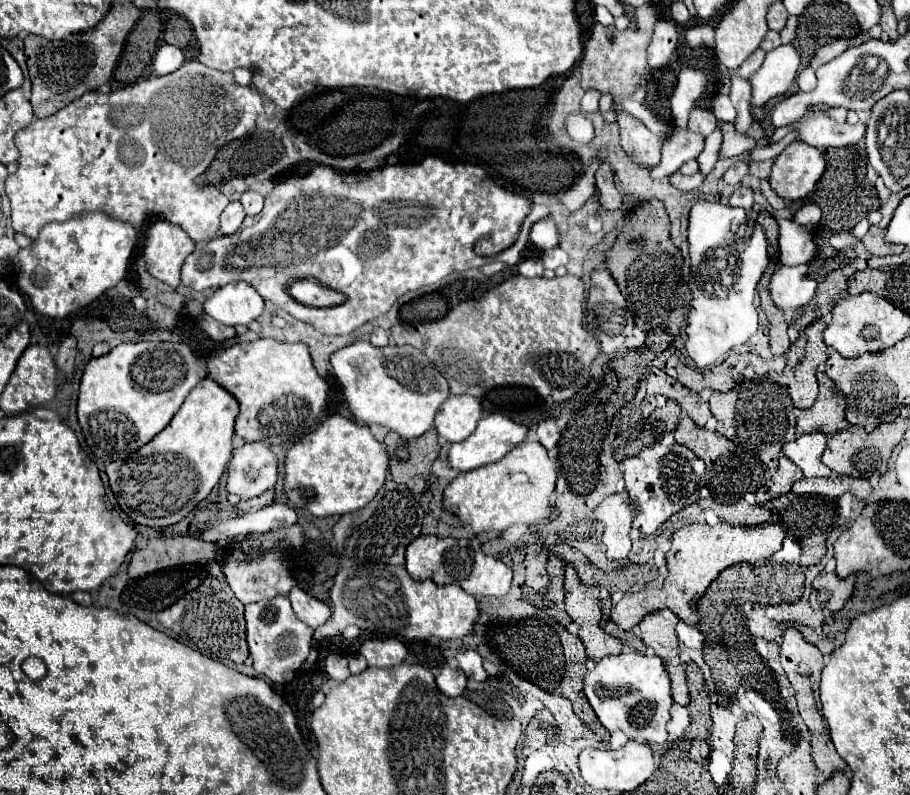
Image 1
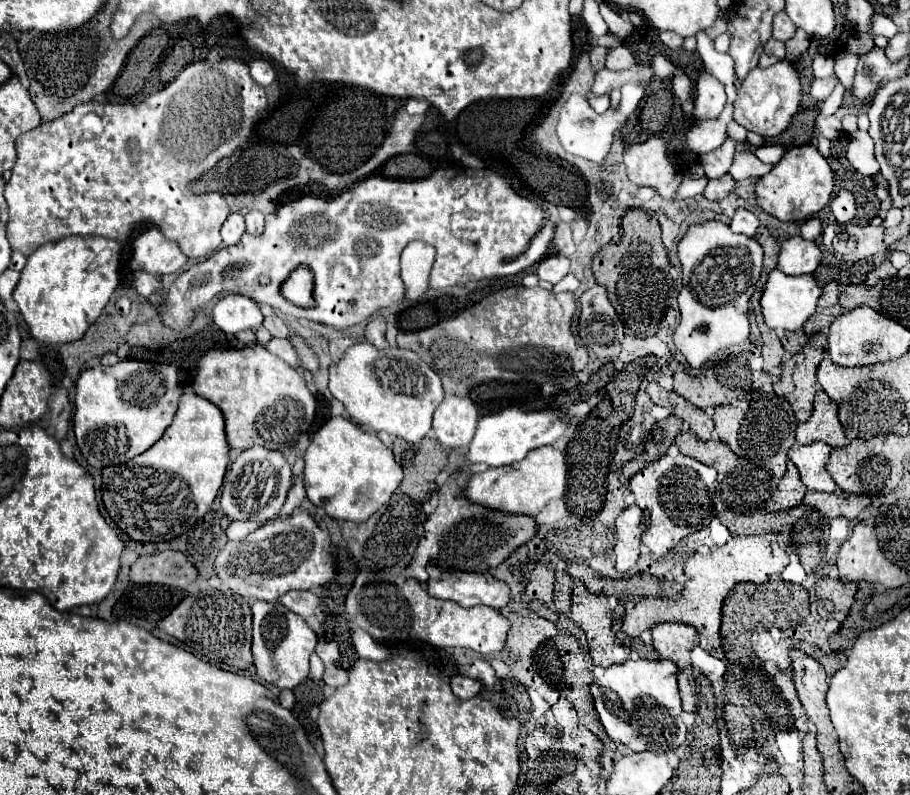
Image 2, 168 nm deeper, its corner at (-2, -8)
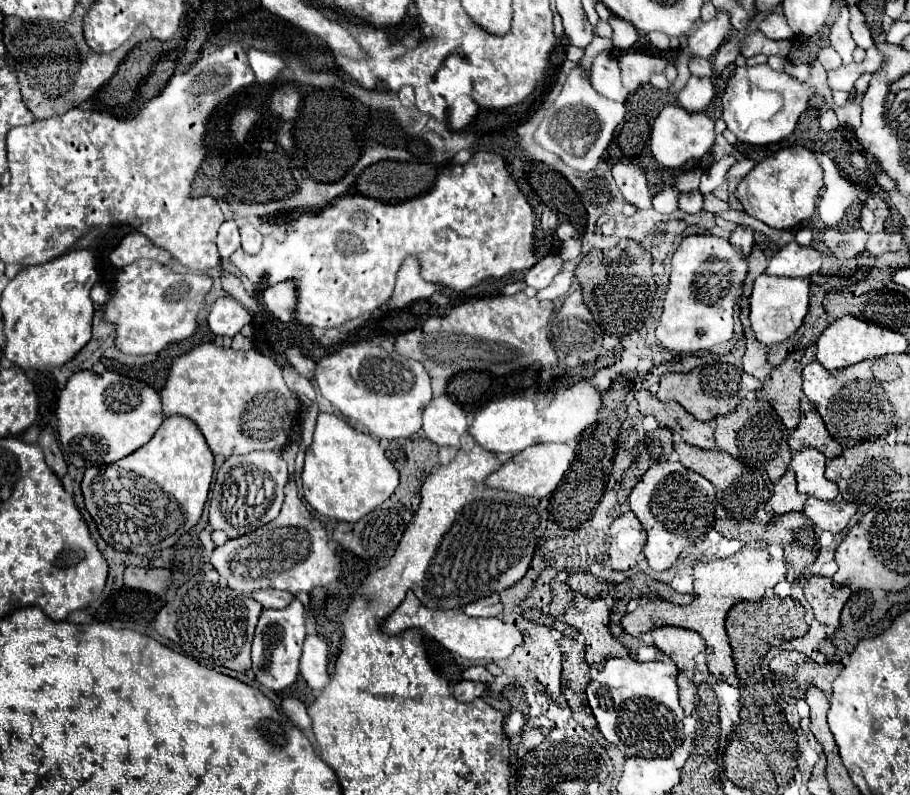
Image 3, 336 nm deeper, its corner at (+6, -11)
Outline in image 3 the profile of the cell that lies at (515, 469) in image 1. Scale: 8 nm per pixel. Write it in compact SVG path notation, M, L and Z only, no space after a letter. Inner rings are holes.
M533 444L531 448L525 448L523 452L515 454L507 462L503 462L501 468L495 470L487 478L485 486L541 500L541 498L545 498L545 496L555 492L557 484L561 482L563 474L567 472L569 464L573 462L573 454L575 454L575 446L573 444Z

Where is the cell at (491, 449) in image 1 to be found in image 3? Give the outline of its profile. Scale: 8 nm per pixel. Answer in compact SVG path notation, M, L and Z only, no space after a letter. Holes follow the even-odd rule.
M589 380L575 382L567 390L557 390L549 394L535 394L533 398L507 396L491 400L481 412L477 412L473 424L469 426L469 434L475 444L493 452L497 456L517 454L527 446L541 442L569 442L575 440L587 426L597 420L599 410L599 392L593 388Z

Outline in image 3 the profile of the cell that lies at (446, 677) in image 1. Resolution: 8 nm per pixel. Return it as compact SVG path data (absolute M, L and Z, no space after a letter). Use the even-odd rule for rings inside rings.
M459 682L455 688L453 688L453 696L459 700L459 702L471 702L475 698L479 698L485 690L485 684L481 682Z

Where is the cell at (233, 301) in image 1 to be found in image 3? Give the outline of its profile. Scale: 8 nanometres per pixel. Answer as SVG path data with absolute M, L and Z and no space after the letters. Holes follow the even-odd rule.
M231 296L217 298L207 318L209 330L217 336L235 336L243 326L251 324L251 314Z

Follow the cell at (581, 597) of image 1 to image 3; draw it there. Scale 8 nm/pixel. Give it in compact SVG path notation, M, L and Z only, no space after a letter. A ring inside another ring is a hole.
M575 594L575 600L565 612L565 622L585 636L587 664L623 658L627 650L609 632L609 608L603 598L587 598Z

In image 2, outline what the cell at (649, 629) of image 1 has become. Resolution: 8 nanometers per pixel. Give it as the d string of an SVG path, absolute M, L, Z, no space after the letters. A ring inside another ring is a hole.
M659 623L651 629L653 647L663 659L677 663L677 683L683 708L683 671L691 671L689 651L697 645L697 629L683 623Z

